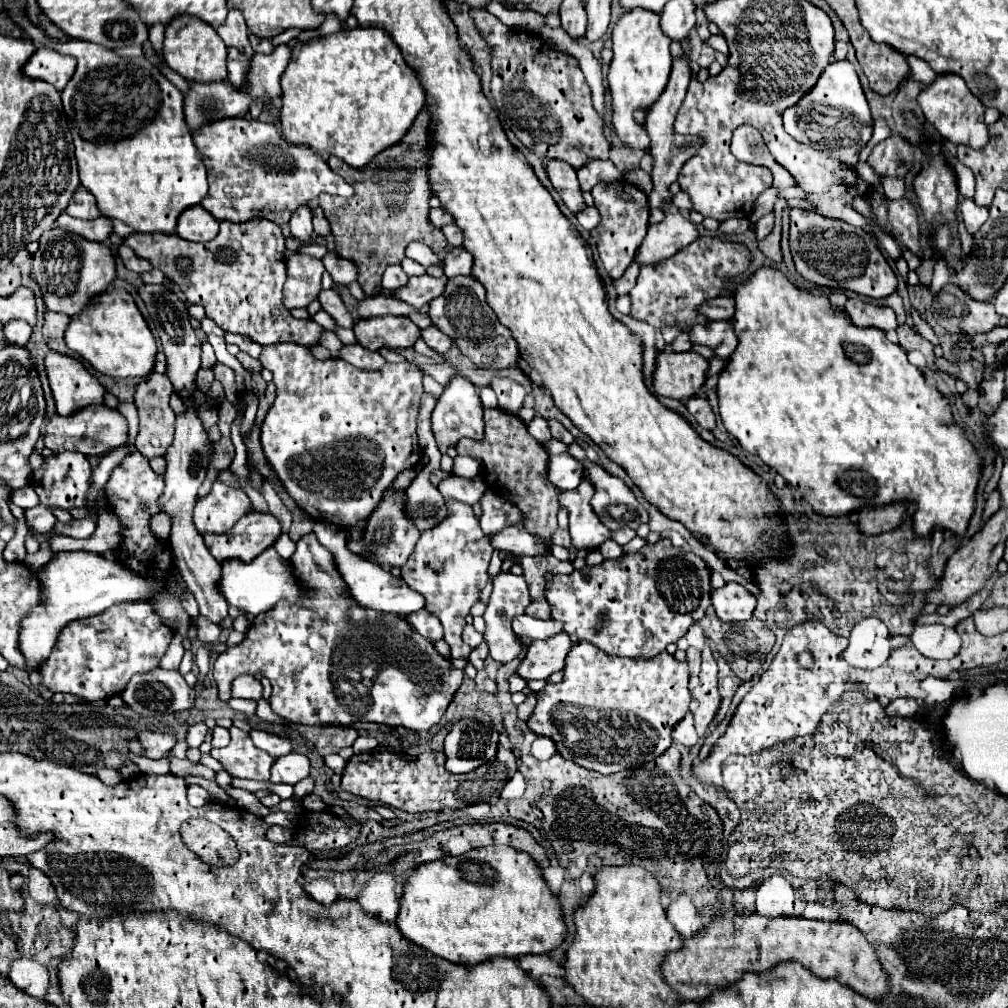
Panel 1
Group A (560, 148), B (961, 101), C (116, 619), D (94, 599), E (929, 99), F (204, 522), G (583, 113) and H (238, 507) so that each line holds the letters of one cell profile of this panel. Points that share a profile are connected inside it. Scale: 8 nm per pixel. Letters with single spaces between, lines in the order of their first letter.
A G
B E
C
D
F H

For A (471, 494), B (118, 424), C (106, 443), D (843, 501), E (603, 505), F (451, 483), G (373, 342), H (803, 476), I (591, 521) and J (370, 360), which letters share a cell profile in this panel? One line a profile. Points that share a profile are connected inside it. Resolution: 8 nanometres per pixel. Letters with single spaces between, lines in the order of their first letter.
A F
B C
D H
E
G
I
J

